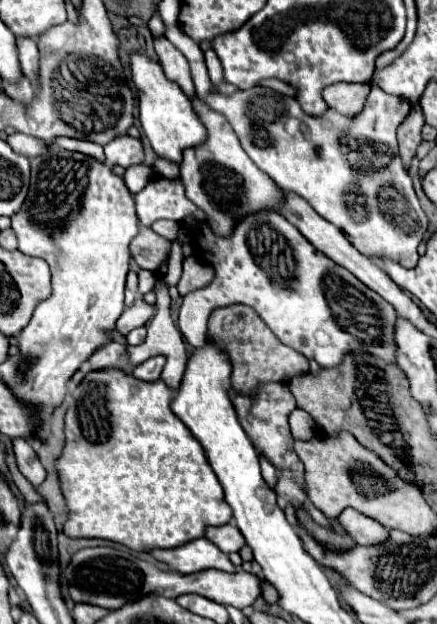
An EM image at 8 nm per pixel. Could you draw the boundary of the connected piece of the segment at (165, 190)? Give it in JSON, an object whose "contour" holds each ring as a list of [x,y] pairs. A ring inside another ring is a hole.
{"contour":[[[154,176],[142,192],[134,196],[136,202],[136,214],[140,224],[150,226],[152,222],[166,218],[174,220],[180,226],[188,218],[196,218],[200,222],[200,228],[194,228],[192,240],[194,240],[194,256],[214,268],[214,280],[190,294],[184,296],[182,312],[178,320],[178,328],[182,330],[186,342],[194,348],[204,346],[206,342],[206,324],[208,316],[218,306],[230,306],[230,304],[246,304],[256,310],[256,314],[268,324],[268,328],[280,338],[282,344],[294,348],[296,352],[304,354],[306,358],[314,358],[322,368],[338,368],[342,362],[342,356],[354,348],[362,348],[386,362],[396,360],[396,344],[394,344],[394,322],[396,322],[396,310],[392,304],[388,304],[380,294],[370,290],[366,284],[362,284],[358,278],[354,278],[346,268],[332,262],[328,256],[318,252],[300,232],[296,226],[292,226],[284,216],[280,216],[274,210],[260,210],[256,214],[248,214],[234,226],[230,236],[216,236],[212,228],[206,222],[206,214],[192,204],[186,194],[180,178],[164,178]]]}

